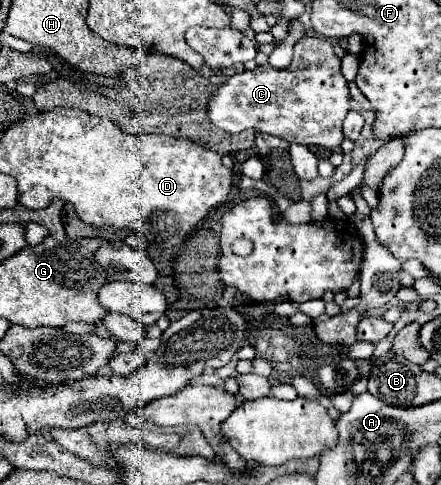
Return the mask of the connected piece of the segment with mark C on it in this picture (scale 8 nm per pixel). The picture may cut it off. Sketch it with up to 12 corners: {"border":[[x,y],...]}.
{"border":[[304,36],[286,70],[232,76],[208,114],[334,150],[348,82],[330,40]]}

